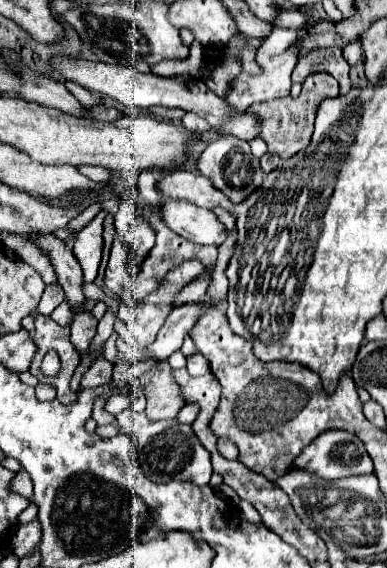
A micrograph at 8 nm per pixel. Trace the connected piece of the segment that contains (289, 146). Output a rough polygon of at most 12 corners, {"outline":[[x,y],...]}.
{"outline":[[330,73],[308,75],[300,97],[248,107],[260,125],[282,125],[282,159],[310,143],[316,111],[338,97]]}

